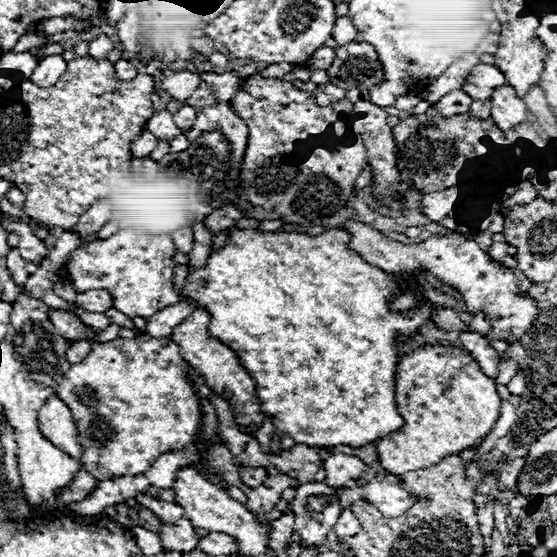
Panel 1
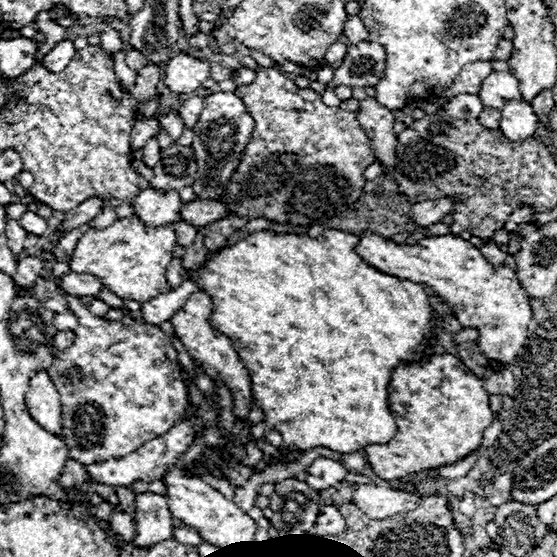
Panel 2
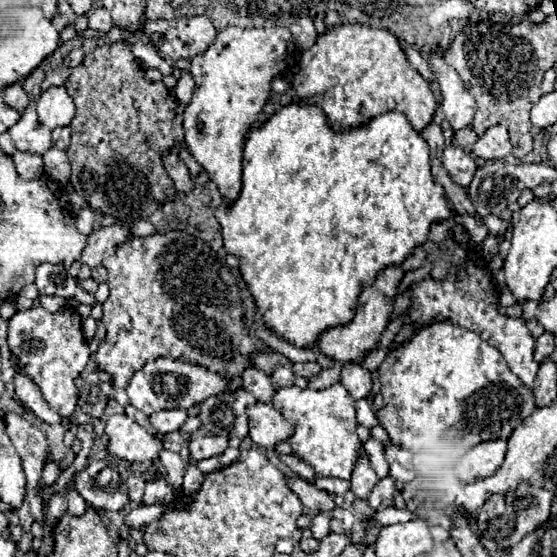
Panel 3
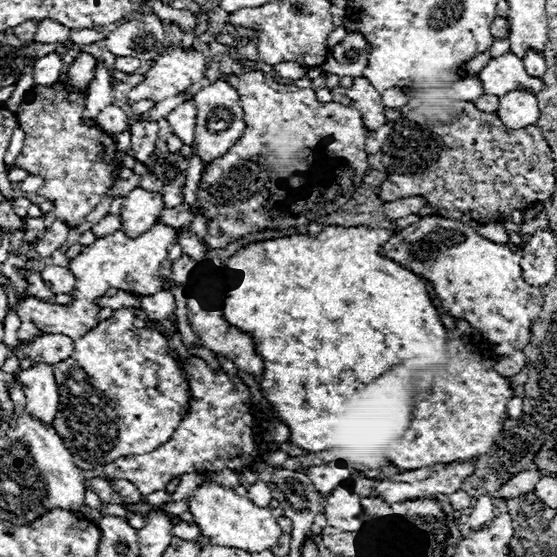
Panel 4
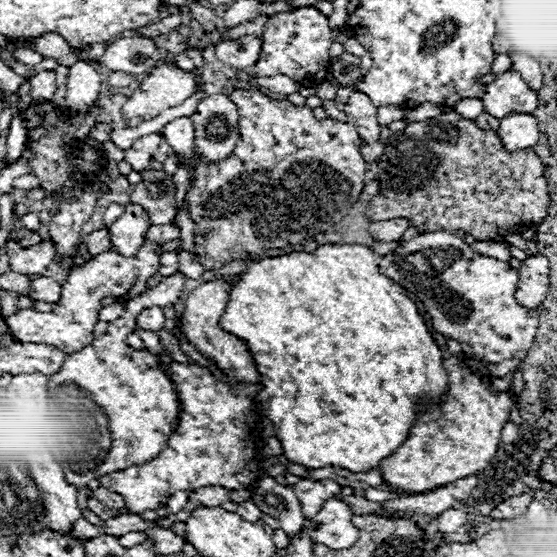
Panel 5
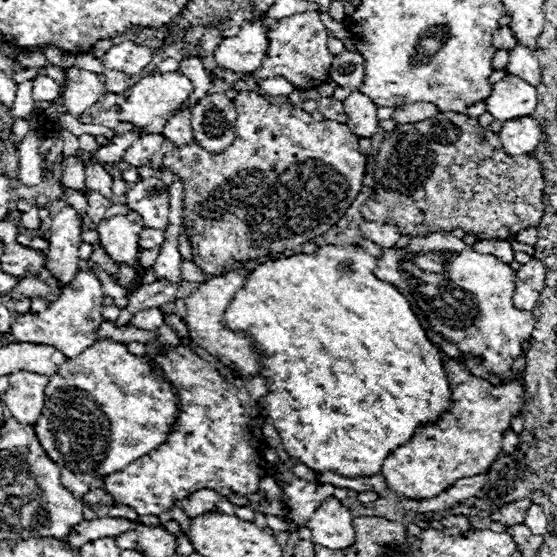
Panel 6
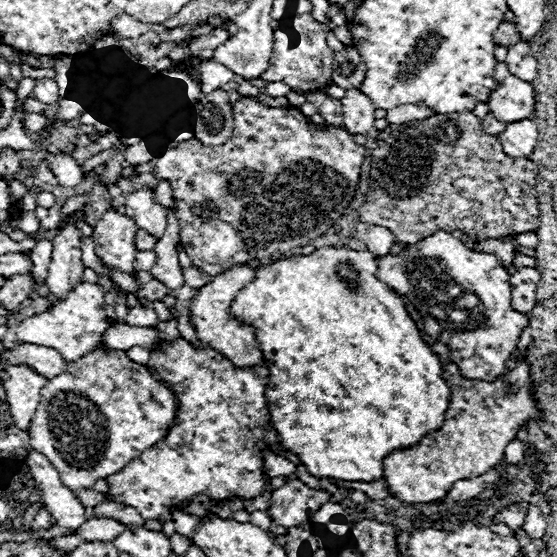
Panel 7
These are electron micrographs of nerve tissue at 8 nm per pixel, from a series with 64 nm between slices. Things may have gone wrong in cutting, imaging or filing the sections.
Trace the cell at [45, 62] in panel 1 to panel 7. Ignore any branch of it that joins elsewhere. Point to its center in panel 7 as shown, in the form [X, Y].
[46, 92]

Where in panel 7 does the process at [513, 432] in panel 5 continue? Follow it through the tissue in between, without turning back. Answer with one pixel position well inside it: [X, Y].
[514, 454]

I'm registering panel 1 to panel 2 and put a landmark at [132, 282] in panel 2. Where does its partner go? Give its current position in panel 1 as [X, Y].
[134, 296]

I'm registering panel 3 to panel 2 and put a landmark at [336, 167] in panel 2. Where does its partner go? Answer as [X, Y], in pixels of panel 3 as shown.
[162, 264]

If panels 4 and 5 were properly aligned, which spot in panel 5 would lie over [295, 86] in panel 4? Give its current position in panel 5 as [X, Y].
[293, 101]

